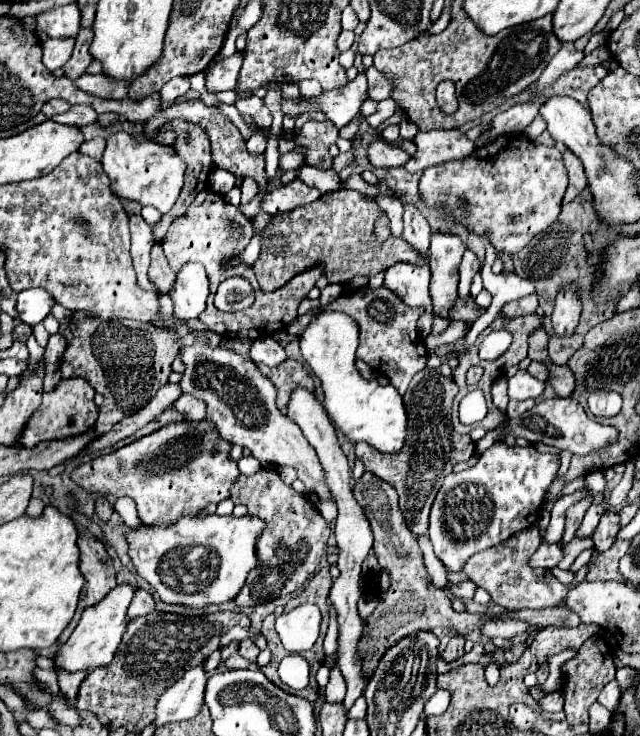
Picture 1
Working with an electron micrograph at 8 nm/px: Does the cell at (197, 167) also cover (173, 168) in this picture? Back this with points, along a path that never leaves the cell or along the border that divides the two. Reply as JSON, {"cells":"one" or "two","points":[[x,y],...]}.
{"cells":"two","points":[[163,214],[168,214],[175,207],[176,201],[179,199],[180,193],[182,192],[182,187],[184,186],[187,165],[186,162],[178,155]]}

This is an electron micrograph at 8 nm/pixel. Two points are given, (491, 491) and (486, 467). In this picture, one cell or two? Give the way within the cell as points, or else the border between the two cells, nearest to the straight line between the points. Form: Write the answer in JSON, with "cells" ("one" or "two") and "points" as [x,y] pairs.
{"cells":"one","points":[[496,479]]}

